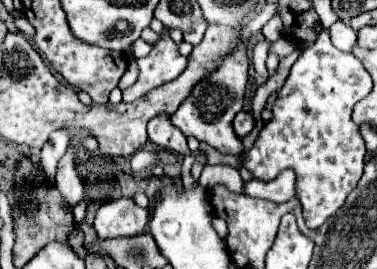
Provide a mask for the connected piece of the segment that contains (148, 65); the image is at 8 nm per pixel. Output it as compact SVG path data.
M162 32L162 38L154 44L152 52L144 58L138 58L138 80L130 88L124 90L122 94L123 102L133 102L150 92L152 88L157 88L164 83L174 80L176 76L182 74L186 68L186 58L178 54L176 44L172 38Z

